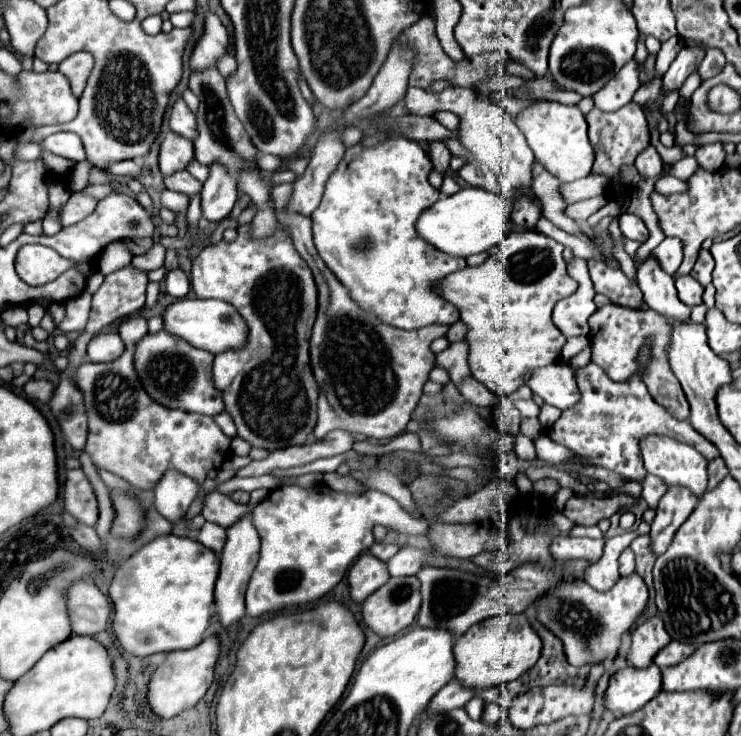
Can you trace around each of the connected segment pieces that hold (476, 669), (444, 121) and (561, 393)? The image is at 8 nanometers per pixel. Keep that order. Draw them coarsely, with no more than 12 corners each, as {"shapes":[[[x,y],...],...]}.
{"shapes":[[[524,614],[454,642],[454,678],[478,694],[520,678],[542,642]],[[452,112],[432,114],[442,126],[456,130],[458,116]],[[564,362],[536,368],[526,384],[546,404],[568,410],[580,400]]]}

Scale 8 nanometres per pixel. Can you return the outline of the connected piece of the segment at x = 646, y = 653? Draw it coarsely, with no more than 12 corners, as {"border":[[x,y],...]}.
{"border":[[660,616],[634,628],[626,660],[648,668],[672,638]]}

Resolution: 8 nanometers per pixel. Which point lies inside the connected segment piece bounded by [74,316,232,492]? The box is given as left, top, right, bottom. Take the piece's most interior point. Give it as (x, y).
(130, 435)

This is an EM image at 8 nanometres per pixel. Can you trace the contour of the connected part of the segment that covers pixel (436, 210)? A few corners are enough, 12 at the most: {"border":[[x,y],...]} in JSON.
{"border":[[482,188],[442,196],[422,240],[468,258],[502,242],[513,202]]}

